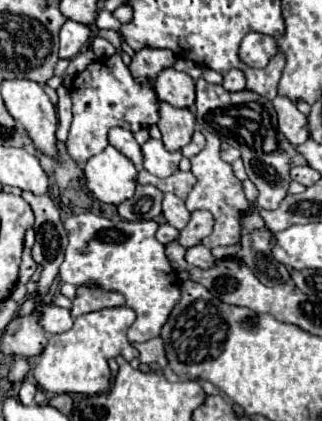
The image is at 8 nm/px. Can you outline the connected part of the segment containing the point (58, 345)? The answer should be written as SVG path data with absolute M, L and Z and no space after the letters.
M128 306L104 308L82 314L74 320L68 332L54 334L48 340L42 356L36 360L34 378L44 392L52 394L98 394L110 386L108 358L124 356L126 360L138 358L138 350L128 342L126 330L136 320L136 312Z

